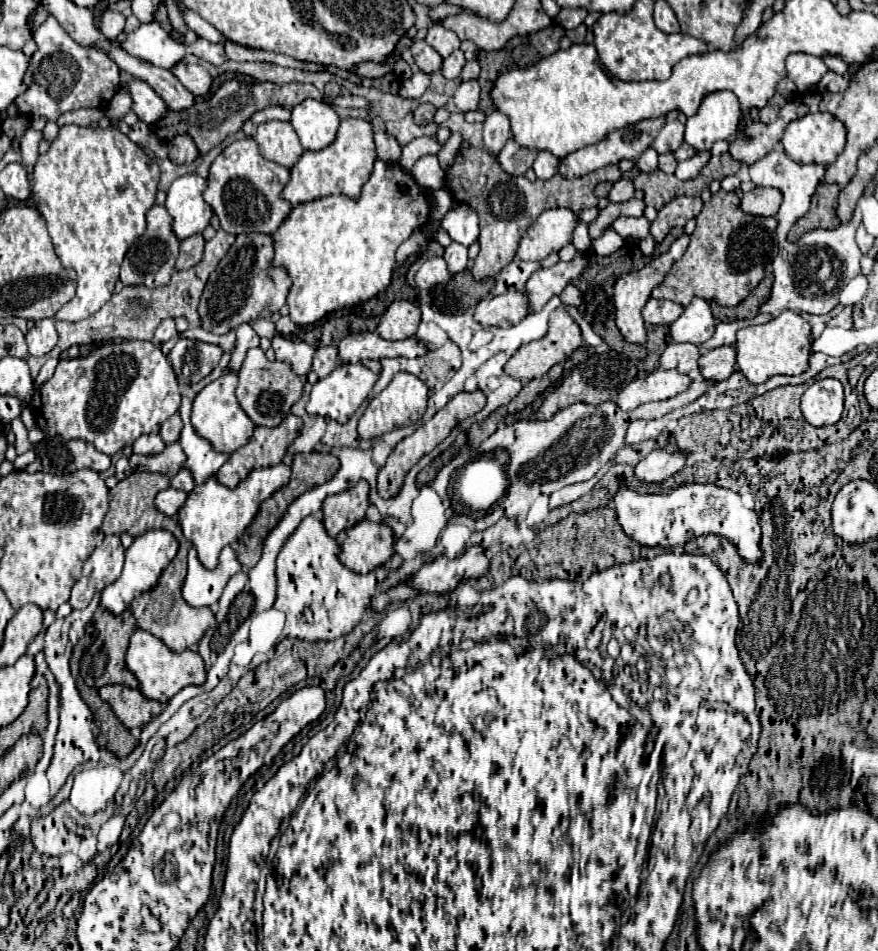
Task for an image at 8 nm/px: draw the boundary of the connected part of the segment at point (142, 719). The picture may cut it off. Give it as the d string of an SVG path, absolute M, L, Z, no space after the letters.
M109 684L99 690L101 698L113 708L125 728L139 728L145 726L151 718L159 716L165 710L165 704L149 700L141 694L141 690Z

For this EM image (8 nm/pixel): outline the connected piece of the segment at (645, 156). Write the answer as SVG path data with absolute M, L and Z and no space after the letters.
M647 148L641 156L639 156L639 160L635 162L637 166L639 166L639 170L641 172L653 172L653 170L657 170L657 152L653 150L653 148Z

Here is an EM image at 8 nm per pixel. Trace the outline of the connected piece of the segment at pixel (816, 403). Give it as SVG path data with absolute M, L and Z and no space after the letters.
M835 378L813 382L801 396L801 412L811 426L835 424L843 412L843 386Z

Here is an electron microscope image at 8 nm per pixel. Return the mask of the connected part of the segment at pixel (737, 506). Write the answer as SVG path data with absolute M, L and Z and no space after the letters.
M685 484L671 494L639 494L621 488L615 494L615 510L625 534L641 546L673 548L703 534L717 534L727 538L737 550L743 550L739 556L747 564L763 560L759 514L753 508L747 508L741 496L729 488L715 484Z

